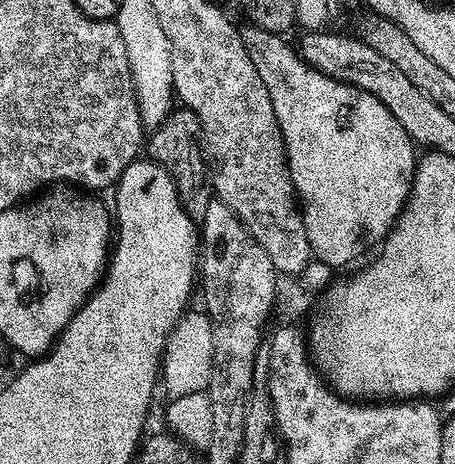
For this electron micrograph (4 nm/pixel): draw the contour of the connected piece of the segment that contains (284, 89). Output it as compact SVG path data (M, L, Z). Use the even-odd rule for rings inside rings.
M251 25L247 50L251 61L255 61L255 69L259 69L259 77L263 77L263 85L267 85L267 93L271 97L271 105L275 109L275 117L279 121L279 129L285 142L285 161L289 164L293 189L301 208L301 216L305 222L307 241L313 250L313 258L323 261L328 267L340 269L344 263L351 262L356 255L363 254L365 247L371 246L372 243L380 244L389 234L389 230L393 228L393 222L401 215L401 210L405 207L409 190L413 184L413 170L416 169L418 161L418 156L413 155L413 150L415 150L413 138L409 136L407 129L403 129L403 125L399 125L399 121L395 121L395 117L391 117L391 109L387 109L387 105L383 105L383 101L379 101L377 97L371 97L371 93L367 93L363 89L327 77L322 71L316 71L301 58L298 48L294 44L292 47L278 32Z

